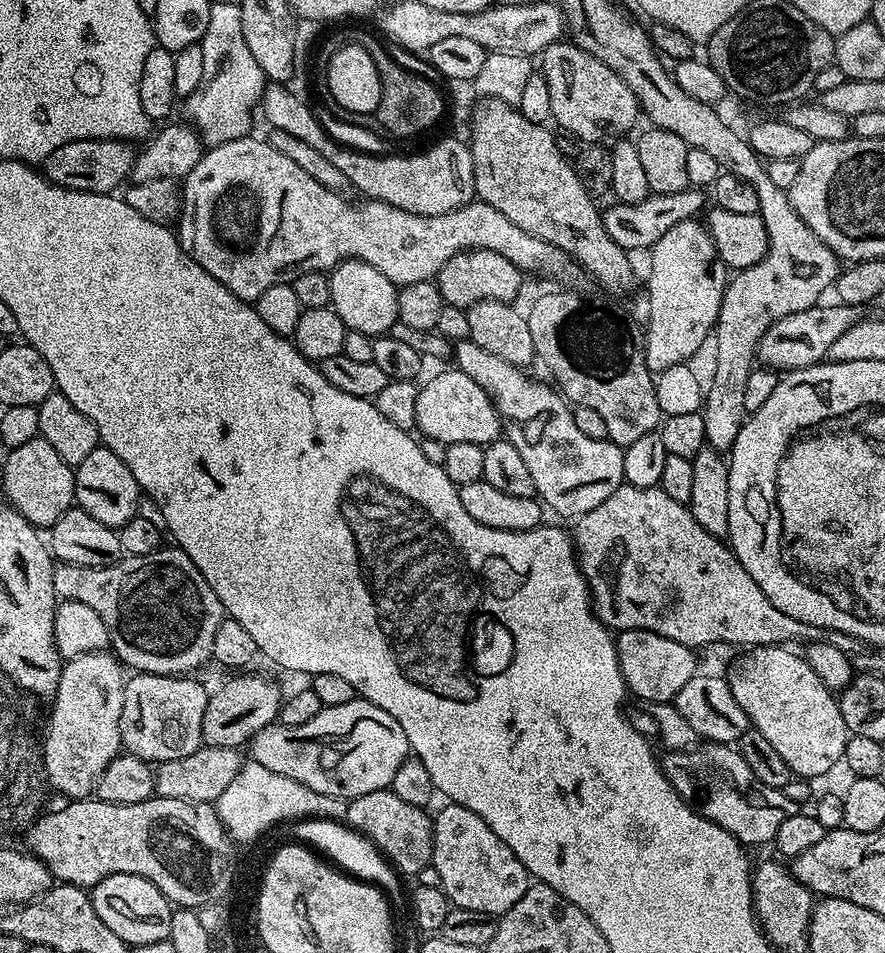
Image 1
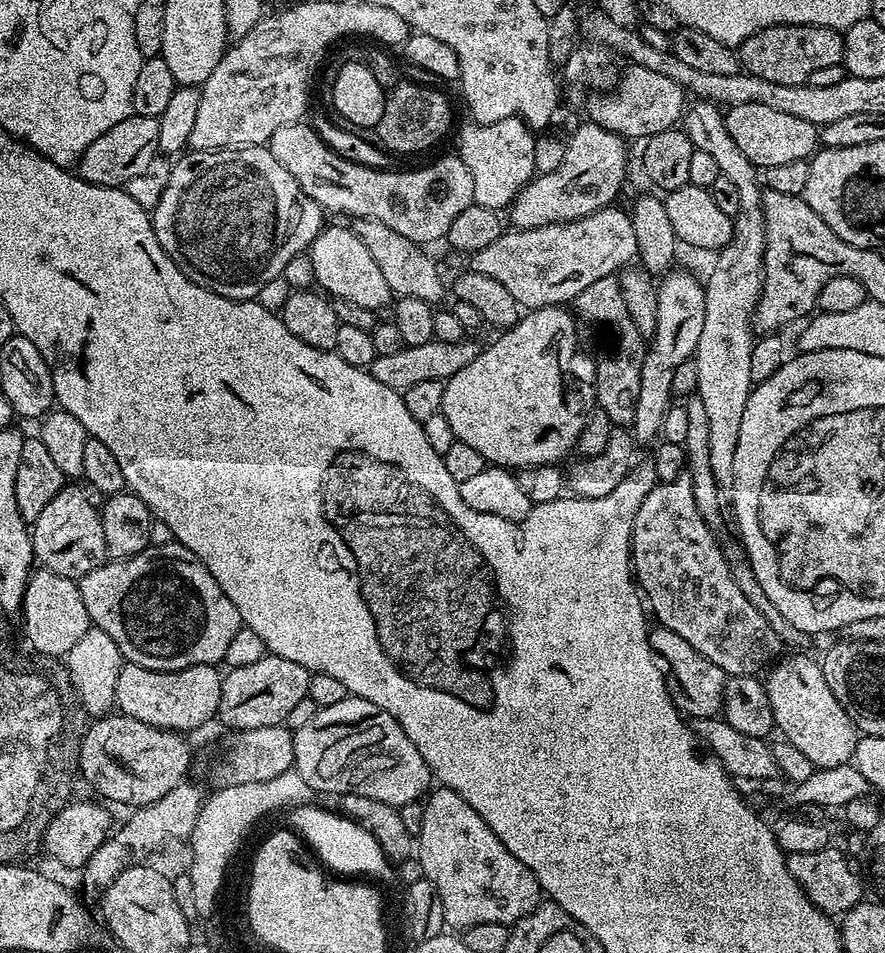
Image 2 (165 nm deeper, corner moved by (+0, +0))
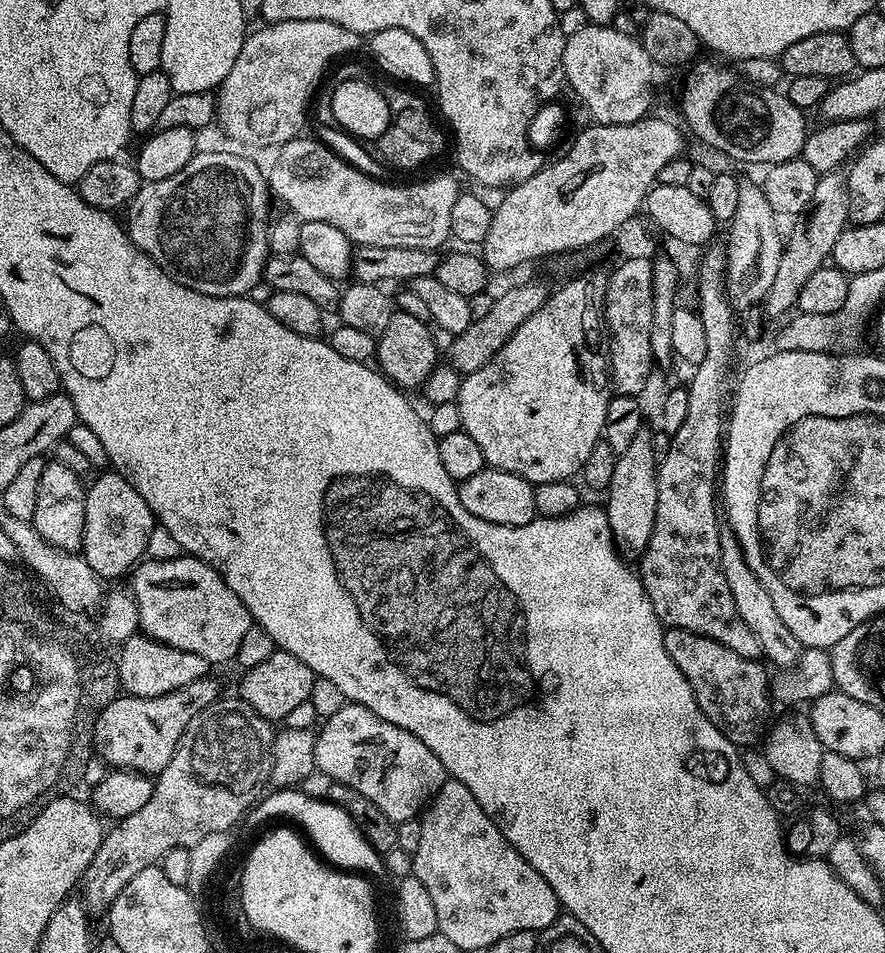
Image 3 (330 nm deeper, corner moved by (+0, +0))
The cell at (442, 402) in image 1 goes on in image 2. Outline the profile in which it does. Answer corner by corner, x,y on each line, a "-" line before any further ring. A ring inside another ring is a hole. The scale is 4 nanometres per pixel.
567,307
533,308
525,311
513,328
501,331
497,335
500,337
485,352
484,349
477,351
474,362
470,362
470,366
462,366
462,370
458,370
458,374
454,374
449,380
443,381
444,393
442,394
440,411
444,413
446,422
450,422
450,430
454,430
456,439
466,442
466,446
471,446
473,450
478,450
478,454
482,454
484,461
492,466
519,470
530,466
542,466
543,464
559,465
560,459
568,451
571,453
575,449
578,434
582,434
582,426
587,422
596,404
596,362
588,354
584,354
581,360
576,357
576,332
578,333
578,321

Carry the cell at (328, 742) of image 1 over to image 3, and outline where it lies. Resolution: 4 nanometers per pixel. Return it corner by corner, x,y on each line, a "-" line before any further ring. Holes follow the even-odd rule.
355,702
345,703
338,714
319,725
314,758
317,769
324,771
329,781
366,794
395,825
417,819
446,779
442,762
414,734
378,718
378,714

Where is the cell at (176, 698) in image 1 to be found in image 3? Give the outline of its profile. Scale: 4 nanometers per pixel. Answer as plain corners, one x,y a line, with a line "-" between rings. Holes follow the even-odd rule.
143,634
128,637
119,645
118,652
120,652
120,669
118,669
120,687
130,696
158,698
182,686
190,686
190,682
207,676
210,672
208,660
201,658
199,654
171,648

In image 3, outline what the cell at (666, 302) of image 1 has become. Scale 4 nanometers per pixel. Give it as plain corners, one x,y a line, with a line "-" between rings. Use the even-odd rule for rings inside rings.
647,427
640,428
638,434
634,434
634,442
630,442
630,446
617,455
614,475
610,477
610,486
606,490
606,511
612,542
624,554
644,553
654,530
654,514
658,510
658,463
651,442
652,432

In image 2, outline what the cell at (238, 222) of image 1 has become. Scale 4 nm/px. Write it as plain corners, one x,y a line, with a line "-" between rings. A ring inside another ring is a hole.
267,146
221,148
219,152
189,151
177,160
172,164
166,190
163,190
162,198
158,199
158,204
156,208
151,209
150,215
154,234
158,238
162,250
166,250
166,254
182,270
182,274
186,274
198,286
208,288
231,300
253,299
258,294
258,290
262,290
262,286
266,286
266,282
284,275
284,267
286,262
290,262
290,258
307,253
311,249
316,235
326,226
325,209
321,208
318,202
314,202
314,198
310,198
302,191
298,182
294,182
294,174
290,174
290,170
286,170
286,166
282,166
282,162
278,162
278,158
274,158
274,154
270,154

